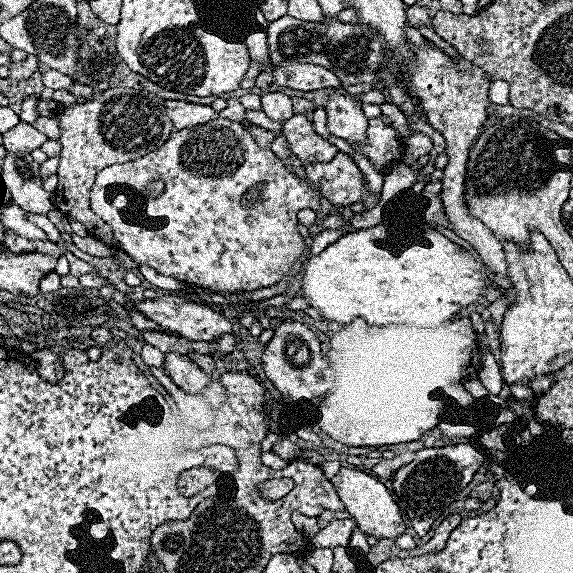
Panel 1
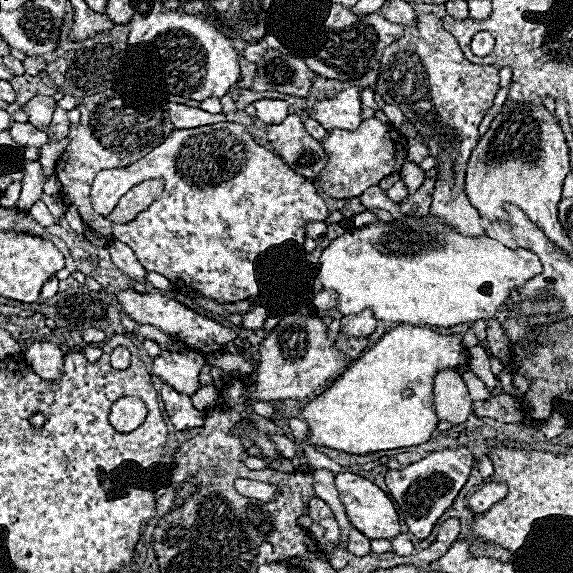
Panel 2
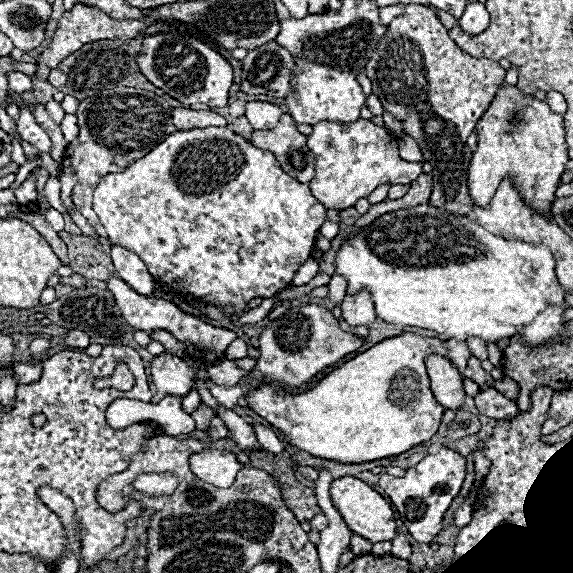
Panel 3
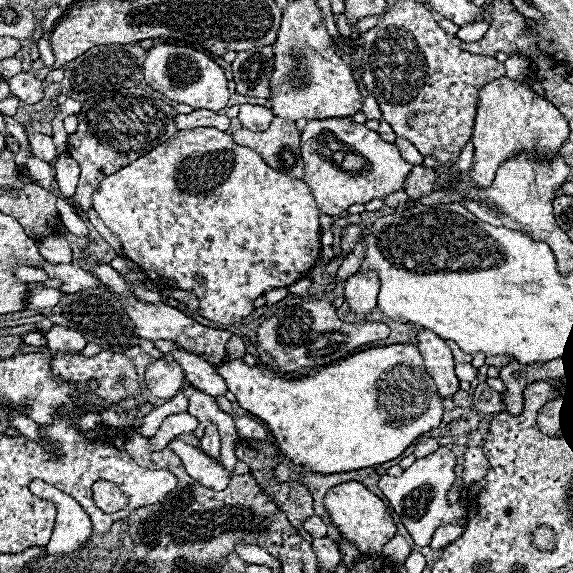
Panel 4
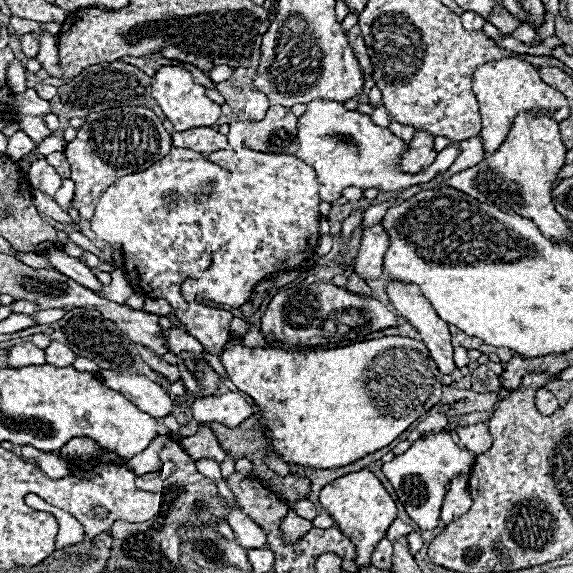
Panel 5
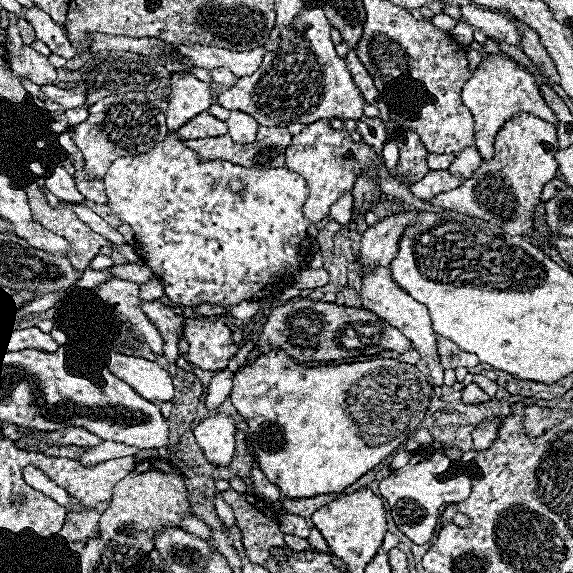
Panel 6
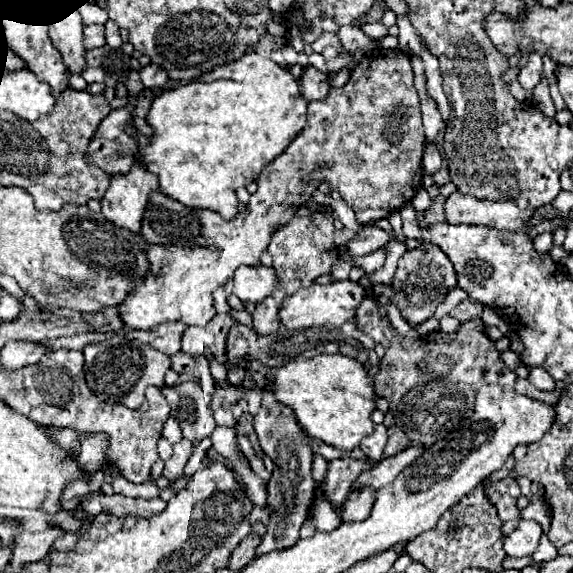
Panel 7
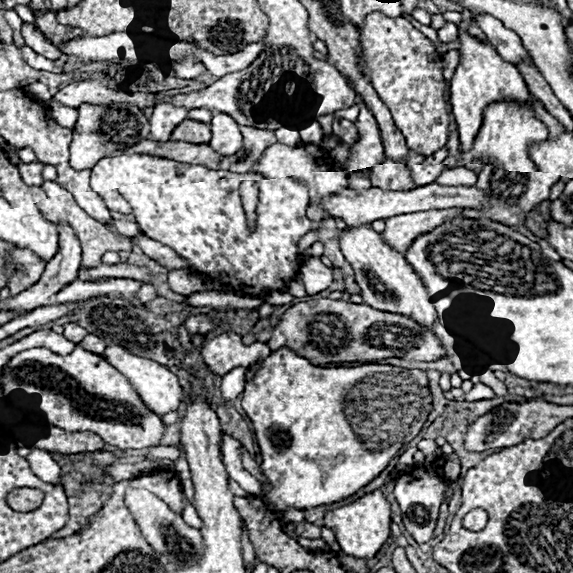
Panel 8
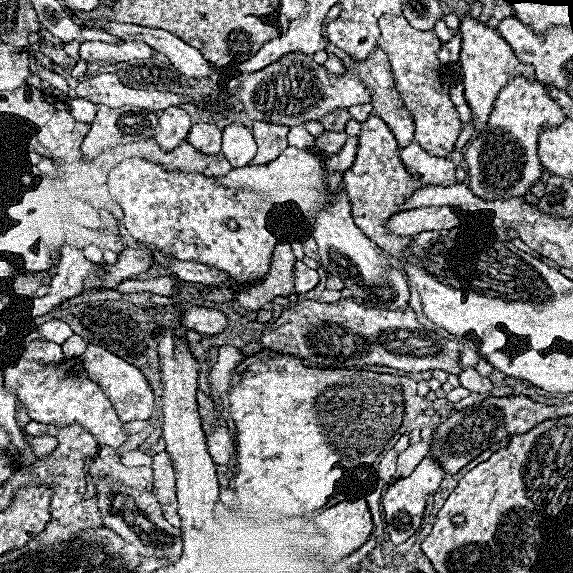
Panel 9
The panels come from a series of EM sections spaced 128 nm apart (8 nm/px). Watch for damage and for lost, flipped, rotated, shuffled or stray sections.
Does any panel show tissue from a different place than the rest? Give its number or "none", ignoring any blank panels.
7

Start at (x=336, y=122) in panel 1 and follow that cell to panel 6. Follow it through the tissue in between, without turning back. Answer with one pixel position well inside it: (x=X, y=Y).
(x=301, y=80)

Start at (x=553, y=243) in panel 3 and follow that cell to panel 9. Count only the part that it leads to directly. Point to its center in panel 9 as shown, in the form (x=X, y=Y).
(x=503, y=161)

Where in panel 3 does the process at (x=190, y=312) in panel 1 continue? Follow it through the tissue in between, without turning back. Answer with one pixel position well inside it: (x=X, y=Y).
(x=149, y=315)

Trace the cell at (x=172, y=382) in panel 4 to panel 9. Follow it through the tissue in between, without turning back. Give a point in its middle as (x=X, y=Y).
(x=125, y=384)

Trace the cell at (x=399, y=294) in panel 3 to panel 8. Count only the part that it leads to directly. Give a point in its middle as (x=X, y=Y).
(x=564, y=331)

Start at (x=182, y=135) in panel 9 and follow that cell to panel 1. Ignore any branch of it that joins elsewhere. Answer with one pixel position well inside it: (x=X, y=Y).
(x=192, y=50)

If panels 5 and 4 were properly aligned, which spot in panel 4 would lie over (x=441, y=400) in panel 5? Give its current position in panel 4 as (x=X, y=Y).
(x=438, y=416)

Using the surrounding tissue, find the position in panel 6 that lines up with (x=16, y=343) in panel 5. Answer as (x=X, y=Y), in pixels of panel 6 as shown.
(x=19, y=327)

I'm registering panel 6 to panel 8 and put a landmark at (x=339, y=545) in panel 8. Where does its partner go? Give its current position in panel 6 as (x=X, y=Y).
(x=326, y=546)

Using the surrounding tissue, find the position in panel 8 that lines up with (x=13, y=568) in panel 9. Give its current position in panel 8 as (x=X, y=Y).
(x=26, y=567)

